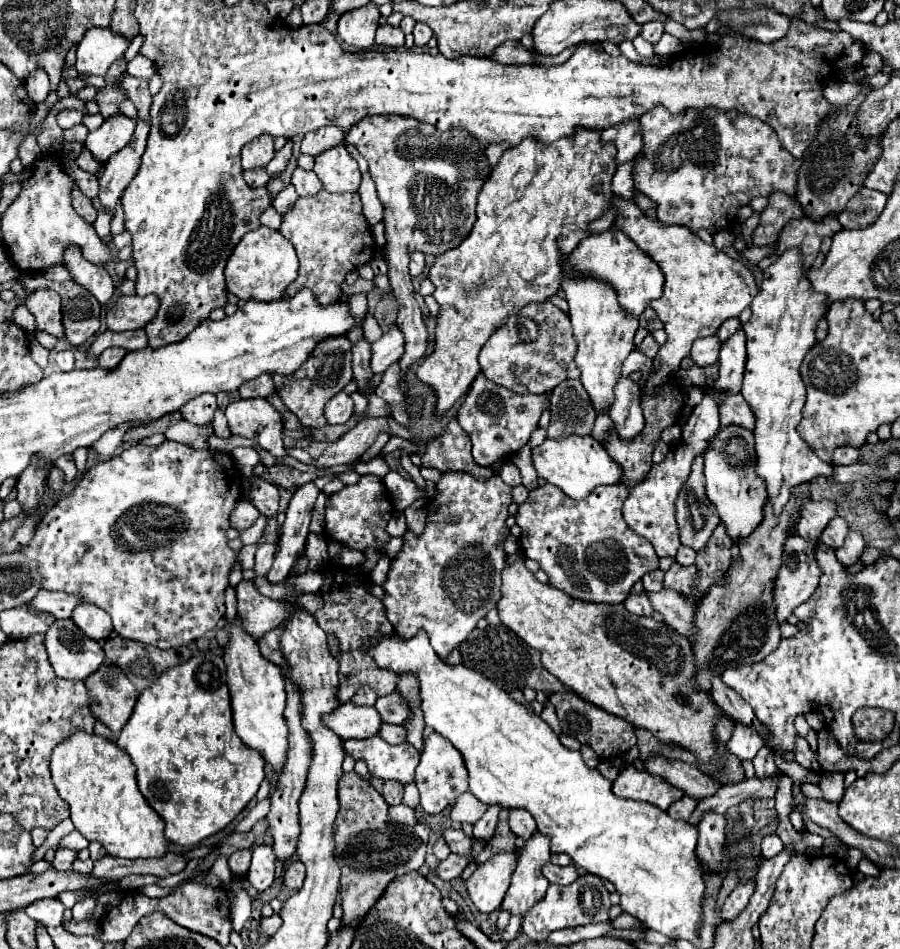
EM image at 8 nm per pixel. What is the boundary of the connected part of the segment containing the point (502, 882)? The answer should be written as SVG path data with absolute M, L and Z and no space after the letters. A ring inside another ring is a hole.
M504 852L492 856L484 864L478 864L476 872L466 880L468 896L482 914L490 914L500 908L514 868L516 854Z

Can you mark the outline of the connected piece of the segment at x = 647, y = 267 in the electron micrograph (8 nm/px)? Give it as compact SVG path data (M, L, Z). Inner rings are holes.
M610 228L598 236L588 236L574 248L574 252L562 264L562 280L574 278L596 278L610 284L618 294L620 308L624 314L630 314L630 318L642 316L652 298L662 296L664 286L664 274L660 272L658 264L654 264L654 260L646 256L638 246L634 248L630 238L616 228Z

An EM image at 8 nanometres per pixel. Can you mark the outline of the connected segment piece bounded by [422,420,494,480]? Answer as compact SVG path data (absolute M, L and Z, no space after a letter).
M450 420L442 436L428 444L428 450L422 456L422 466L436 468L440 472L470 472L470 476L476 480L488 480L494 476L494 468L474 464L468 434L458 426L456 420Z

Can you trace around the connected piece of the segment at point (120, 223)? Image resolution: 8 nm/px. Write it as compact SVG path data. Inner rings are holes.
M121 199L118 201L115 210L115 216L111 222L111 232L106 238L102 238L102 244L110 244L113 237L117 234L121 234L125 230L124 228L124 213L121 206Z

